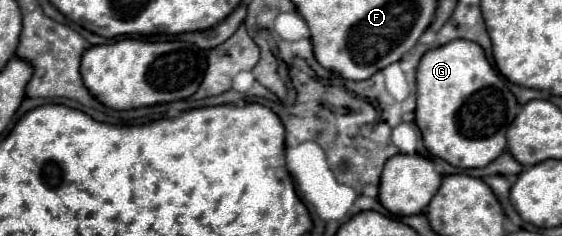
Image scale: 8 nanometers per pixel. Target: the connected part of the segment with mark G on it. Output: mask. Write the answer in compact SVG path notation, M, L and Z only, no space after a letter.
M455 39L437 49L429 49L421 57L417 67L415 123L431 155L461 169L485 167L505 151L505 131L515 119L517 109L515 95L477 43Z

